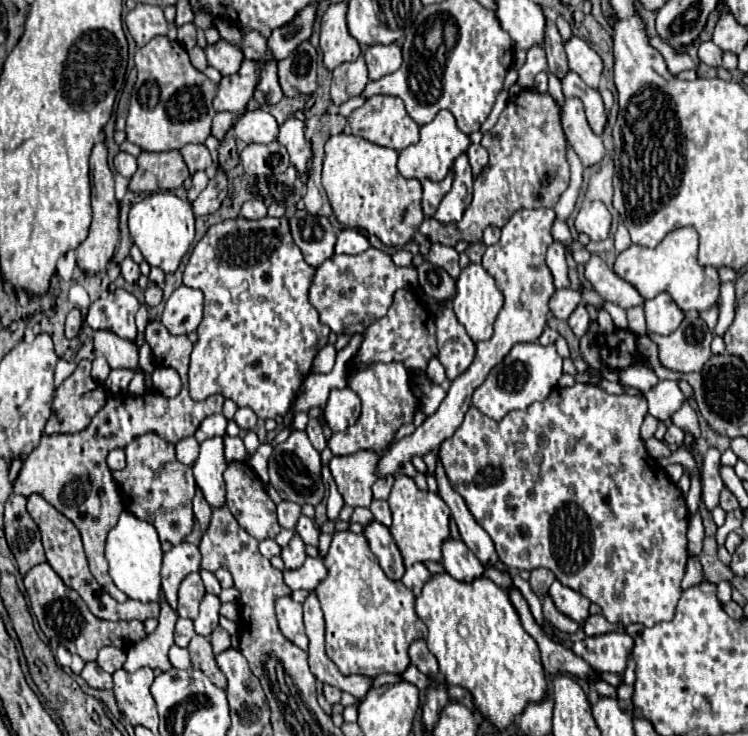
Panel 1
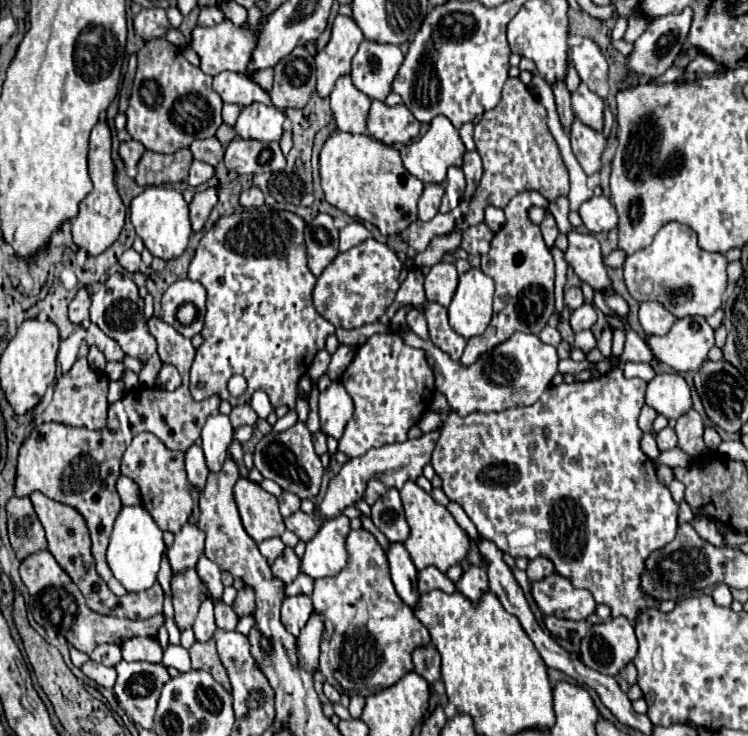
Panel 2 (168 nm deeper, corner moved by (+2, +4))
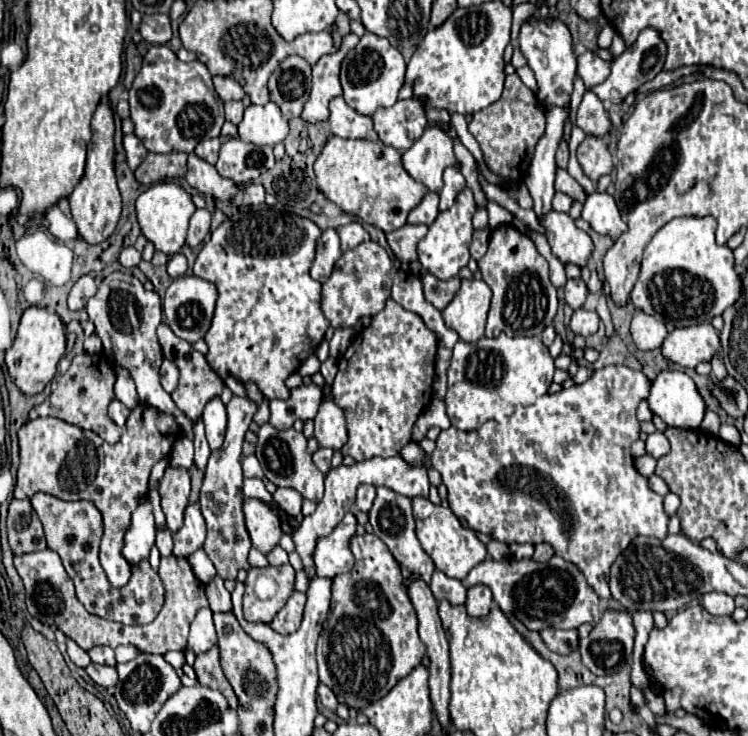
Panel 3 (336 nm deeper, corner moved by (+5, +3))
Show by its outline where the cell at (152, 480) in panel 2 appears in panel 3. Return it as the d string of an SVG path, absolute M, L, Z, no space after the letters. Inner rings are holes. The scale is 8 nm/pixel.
M167 467L161 479L161 507L167 517L167 527L175 533L183 525L183 511L189 501L189 475L185 469Z

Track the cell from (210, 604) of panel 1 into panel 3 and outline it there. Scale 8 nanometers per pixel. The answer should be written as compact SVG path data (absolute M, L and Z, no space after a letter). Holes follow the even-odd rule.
M209 607L201 609L191 623L191 633L189 633L189 649L195 655L207 653L213 645L217 643L217 633L213 627L213 613Z

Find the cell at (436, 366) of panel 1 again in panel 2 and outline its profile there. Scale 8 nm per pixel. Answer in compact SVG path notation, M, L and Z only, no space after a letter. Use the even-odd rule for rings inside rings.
M417 309L408 313L406 325L422 339L427 340L429 338L426 318Z

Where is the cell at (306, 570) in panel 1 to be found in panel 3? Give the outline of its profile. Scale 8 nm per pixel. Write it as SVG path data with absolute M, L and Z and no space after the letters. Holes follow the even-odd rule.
M347 513L331 535L319 539L315 549L317 577L333 579L353 569L353 553L349 549L349 543L355 537L355 529L357 529L357 519L353 513Z

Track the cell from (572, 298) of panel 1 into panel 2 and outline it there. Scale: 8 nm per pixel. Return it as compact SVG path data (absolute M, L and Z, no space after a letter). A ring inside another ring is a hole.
M570 288L564 292L564 304L570 308L570 310L576 310L584 304L584 296L582 296L582 290L580 288Z

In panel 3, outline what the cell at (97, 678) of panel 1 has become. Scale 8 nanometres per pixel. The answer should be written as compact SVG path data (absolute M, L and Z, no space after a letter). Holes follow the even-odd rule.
M91 663L85 671L87 671L89 677L91 677L97 685L101 685L101 687L111 687L111 685L117 683L117 671L115 671L115 667L105 667L105 665Z

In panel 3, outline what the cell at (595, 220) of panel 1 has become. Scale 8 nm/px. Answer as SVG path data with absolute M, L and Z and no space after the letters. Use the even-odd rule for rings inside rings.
M591 193L583 205L583 219L591 225L593 231L611 239L617 239L627 229L617 203L609 193Z

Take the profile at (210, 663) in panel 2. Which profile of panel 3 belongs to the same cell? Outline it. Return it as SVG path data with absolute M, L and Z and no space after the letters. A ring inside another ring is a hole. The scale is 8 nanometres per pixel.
M213 647L209 649L207 653L203 655L197 655L197 661L195 661L195 673L197 673L197 681L209 689L217 689L221 691L227 701L229 701L229 707L231 709L237 709L237 695L233 693L227 677L223 675L223 669L219 665L219 649Z

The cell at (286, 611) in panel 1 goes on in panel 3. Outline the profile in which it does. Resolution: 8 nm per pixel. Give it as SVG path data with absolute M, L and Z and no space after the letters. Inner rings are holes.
M293 591L293 595L287 599L285 607L275 615L275 619L271 623L271 629L275 629L281 635L295 633L301 625L303 609L305 609L305 593Z

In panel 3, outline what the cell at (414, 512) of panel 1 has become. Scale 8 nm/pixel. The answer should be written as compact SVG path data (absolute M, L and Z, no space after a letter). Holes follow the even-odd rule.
M415 497L413 499L413 515L417 523L417 539L421 547L427 551L427 555L435 561L435 567L443 571L449 577L455 579L465 579L467 573L485 561L487 557L487 547L477 539L477 533L469 527L463 527L459 519L453 515L451 509L443 505L433 505L429 499Z

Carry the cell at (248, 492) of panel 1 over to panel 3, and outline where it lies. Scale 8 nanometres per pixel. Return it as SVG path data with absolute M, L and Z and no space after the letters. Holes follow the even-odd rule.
M245 499L243 513L253 547L267 555L275 545L279 545L279 539L283 535L279 517L261 499Z

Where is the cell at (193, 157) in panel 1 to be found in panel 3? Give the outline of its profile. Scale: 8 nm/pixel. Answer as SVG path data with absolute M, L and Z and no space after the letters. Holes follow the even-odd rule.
M205 139L195 147L195 155L205 159L207 163L215 165L217 163L217 155L219 155L219 139Z

